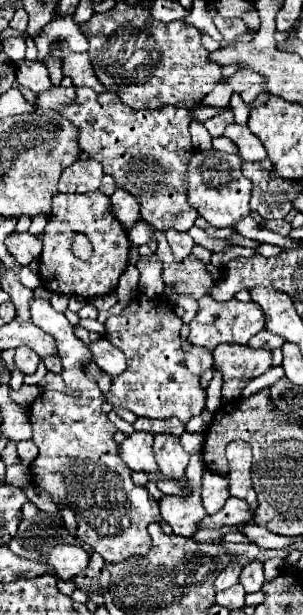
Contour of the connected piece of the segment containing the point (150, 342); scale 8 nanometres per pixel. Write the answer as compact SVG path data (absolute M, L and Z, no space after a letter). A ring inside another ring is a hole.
M138 294L128 308L120 314L120 316L112 316L108 318L106 326L106 338L122 348L122 352L126 354L128 360L128 370L122 372L122 376L116 376L112 380L112 390L110 394L104 394L106 400L114 406L132 410L136 416L146 416L146 418L170 418L176 416L180 418L184 424L192 418L198 416L206 404L206 390L202 390L200 386L200 378L190 374L190 370L184 364L184 352L180 348L180 328L182 328L182 320L172 312L172 304L166 298L146 298L142 294Z

